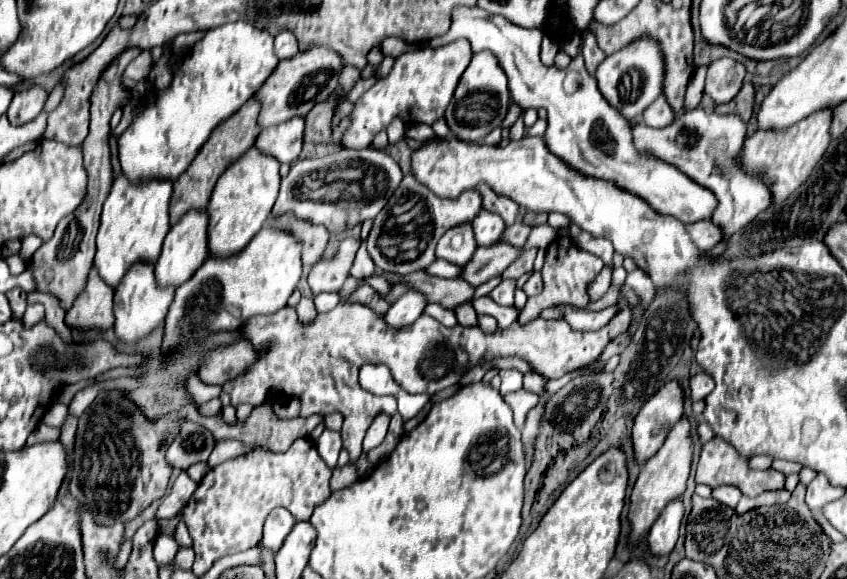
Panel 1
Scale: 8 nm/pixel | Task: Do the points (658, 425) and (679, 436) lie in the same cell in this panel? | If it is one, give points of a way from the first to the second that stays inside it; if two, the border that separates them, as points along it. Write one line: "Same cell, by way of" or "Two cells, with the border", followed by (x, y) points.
Two cells, with the border (642, 466), (661, 448), (671, 428), (684, 416)

